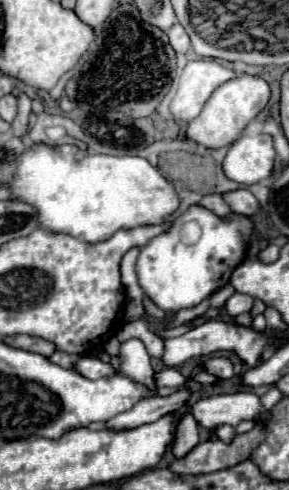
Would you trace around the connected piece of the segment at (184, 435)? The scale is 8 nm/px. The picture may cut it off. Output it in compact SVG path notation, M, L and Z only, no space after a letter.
M186 414L178 420L176 424L176 438L172 444L172 452L176 458L184 458L190 450L194 450L198 446L198 424L192 418L192 414Z

